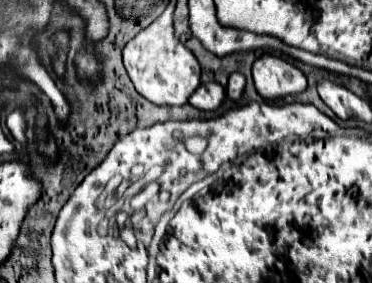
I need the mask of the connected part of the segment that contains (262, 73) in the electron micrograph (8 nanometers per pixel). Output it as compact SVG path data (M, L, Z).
M265 54L253 62L253 82L263 98L299 94L307 88L307 78L299 68L271 54Z

